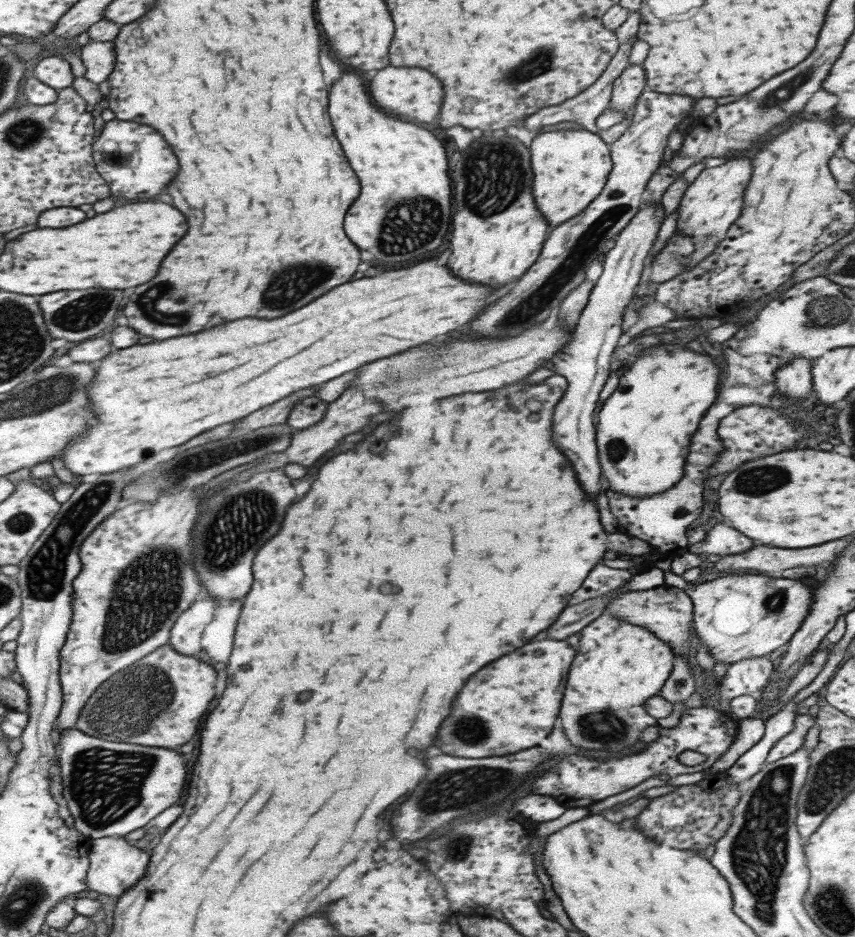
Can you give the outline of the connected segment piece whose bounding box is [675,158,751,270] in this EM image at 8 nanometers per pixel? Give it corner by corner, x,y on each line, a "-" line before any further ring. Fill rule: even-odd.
735,158
735,160
721,162
721,166
701,170
697,180
687,186
687,190
685,190
685,194
683,194
681,202
679,202
681,210
677,208
677,226
675,226
675,230
685,234
685,236
689,236
691,244
695,246
693,252
685,254
685,270
693,268
703,258
713,254
715,244
719,244
723,240
725,230
739,216
741,196
743,196
743,190
747,186
749,176
751,176
749,160

